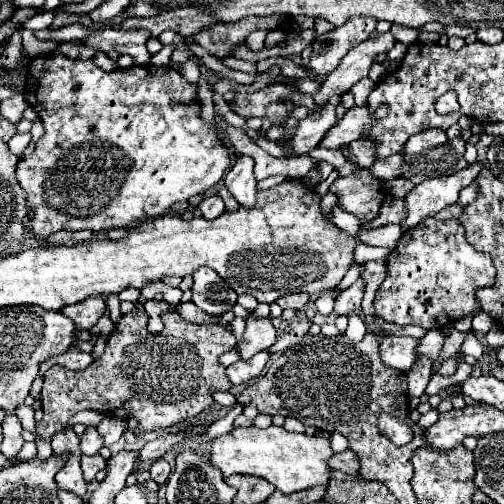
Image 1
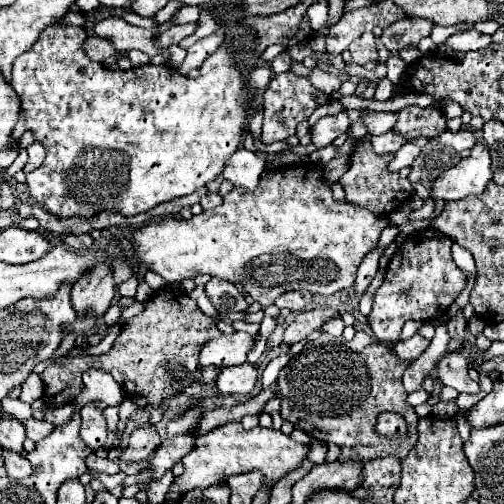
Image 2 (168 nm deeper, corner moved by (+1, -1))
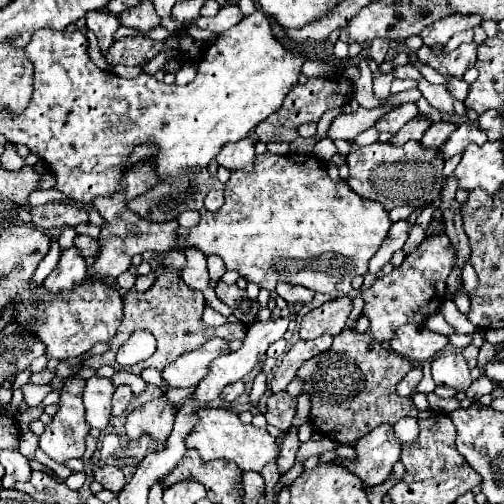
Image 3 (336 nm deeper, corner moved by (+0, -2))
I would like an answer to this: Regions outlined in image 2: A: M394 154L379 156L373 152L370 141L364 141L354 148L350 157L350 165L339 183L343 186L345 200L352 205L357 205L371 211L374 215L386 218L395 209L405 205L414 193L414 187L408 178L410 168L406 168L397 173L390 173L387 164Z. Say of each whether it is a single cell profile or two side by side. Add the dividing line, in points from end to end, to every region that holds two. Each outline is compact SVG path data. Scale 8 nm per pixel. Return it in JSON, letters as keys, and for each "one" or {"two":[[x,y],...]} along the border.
{"A":"one"}

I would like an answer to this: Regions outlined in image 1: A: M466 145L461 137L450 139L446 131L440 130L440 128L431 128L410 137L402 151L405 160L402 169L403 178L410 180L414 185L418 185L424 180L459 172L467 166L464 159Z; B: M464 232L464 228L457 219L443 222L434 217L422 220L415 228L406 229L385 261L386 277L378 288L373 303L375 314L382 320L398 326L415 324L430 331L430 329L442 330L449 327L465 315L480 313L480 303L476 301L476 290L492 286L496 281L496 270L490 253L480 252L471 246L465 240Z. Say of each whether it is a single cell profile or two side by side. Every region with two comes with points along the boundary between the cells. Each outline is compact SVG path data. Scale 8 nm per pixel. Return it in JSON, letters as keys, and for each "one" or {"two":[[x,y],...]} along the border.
{"A":"one","B":"one"}

